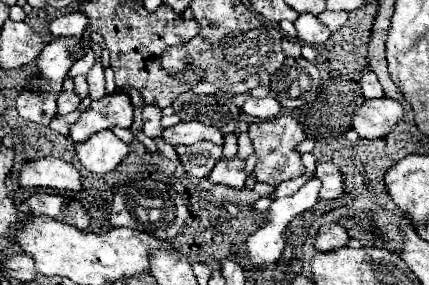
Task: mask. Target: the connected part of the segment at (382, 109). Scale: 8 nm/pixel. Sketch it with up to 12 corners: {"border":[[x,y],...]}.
{"border":[[392,98],[366,100],[354,130],[360,138],[384,138],[402,120]]}

